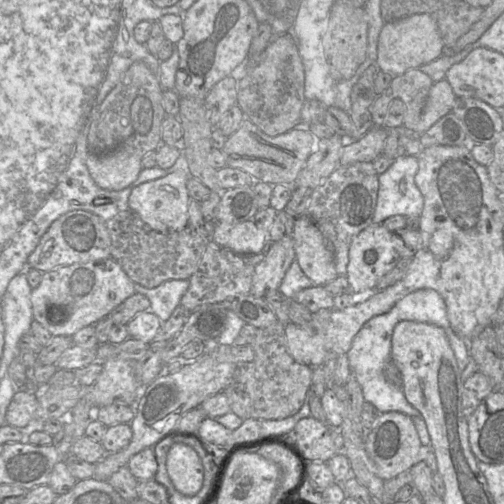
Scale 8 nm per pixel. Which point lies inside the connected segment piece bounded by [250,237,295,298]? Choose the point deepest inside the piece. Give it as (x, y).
(268, 274)

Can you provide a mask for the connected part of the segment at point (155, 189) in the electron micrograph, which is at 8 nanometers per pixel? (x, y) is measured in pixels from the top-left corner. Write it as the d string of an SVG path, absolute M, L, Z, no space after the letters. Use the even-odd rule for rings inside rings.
M187 166L187 168L177 168L162 178L136 186L128 198L129 209L135 212L153 230L160 233L168 233L184 228L188 225L188 202L190 197L186 182L189 177Z

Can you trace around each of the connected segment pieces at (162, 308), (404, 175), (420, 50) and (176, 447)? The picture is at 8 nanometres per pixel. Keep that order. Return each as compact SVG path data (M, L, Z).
M188 279L167 280L154 288L134 283L134 291L149 299L149 311L156 314L162 322L166 321L173 310L180 305L180 300L188 287Z
M403 155L378 177L379 190L373 216L373 224L402 215L406 218L420 217L424 198L415 184L418 171L417 156Z
M414 14L384 23L378 39L376 64L381 71L397 76L436 60L444 52L436 20L429 14Z
M176 443L170 447L166 458L167 472L177 492L194 496L202 488L204 467L194 448Z

